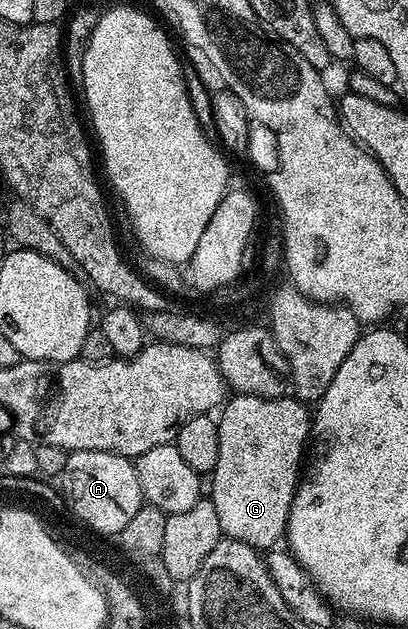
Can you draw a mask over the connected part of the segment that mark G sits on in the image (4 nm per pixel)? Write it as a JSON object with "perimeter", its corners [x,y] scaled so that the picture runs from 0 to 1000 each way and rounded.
{"perimeter":[[[583,625],[539,645],[539,657],[542,663],[529,665],[537,730],[517,754],[517,795],[527,819],[537,819],[537,838],[551,854],[605,863],[632,876],[657,876],[699,852],[699,833],[708,828],[718,789],[743,752],[738,725],[745,720],[750,725],[752,703],[762,695],[760,645],[716,628],[627,631],[613,625]]]}

